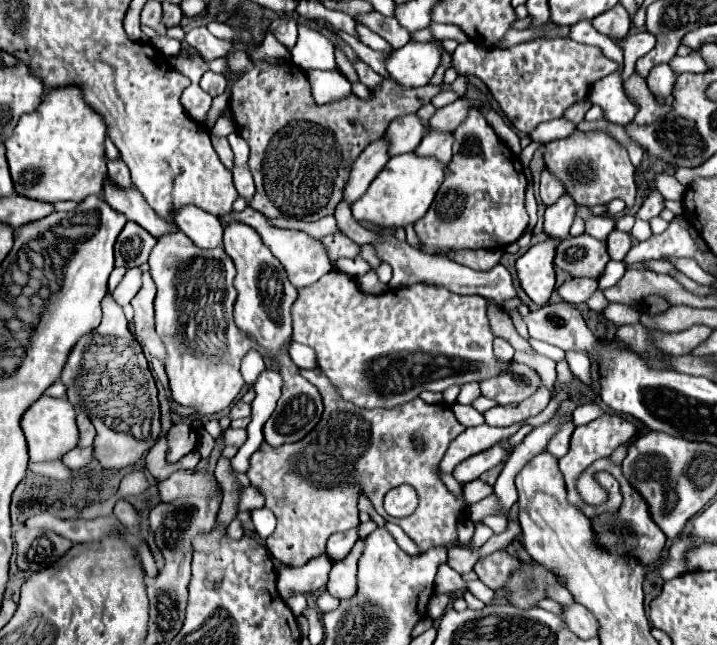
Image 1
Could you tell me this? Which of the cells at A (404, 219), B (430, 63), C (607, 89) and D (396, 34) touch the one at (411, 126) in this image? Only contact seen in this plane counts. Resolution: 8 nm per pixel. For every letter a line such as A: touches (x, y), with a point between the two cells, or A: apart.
A: touches (402, 154)
B: apart
C: apart
D: apart

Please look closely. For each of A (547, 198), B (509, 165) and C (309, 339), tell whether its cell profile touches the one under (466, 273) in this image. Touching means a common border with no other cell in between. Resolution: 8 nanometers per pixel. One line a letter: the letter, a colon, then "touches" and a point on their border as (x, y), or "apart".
A: apart
B: touches (431, 254)
C: touches (438, 285)

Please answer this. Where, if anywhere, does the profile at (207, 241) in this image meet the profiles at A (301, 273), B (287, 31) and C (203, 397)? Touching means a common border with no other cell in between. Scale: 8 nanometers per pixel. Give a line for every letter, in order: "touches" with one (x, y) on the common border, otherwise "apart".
A: touches (221, 221)
B: apart
C: touches (191, 239)

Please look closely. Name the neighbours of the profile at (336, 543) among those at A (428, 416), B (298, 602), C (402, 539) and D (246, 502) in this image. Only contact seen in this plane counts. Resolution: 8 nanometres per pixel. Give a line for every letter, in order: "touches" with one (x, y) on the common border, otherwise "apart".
A: touches (336, 532)
B: apart
C: apart
D: apart

